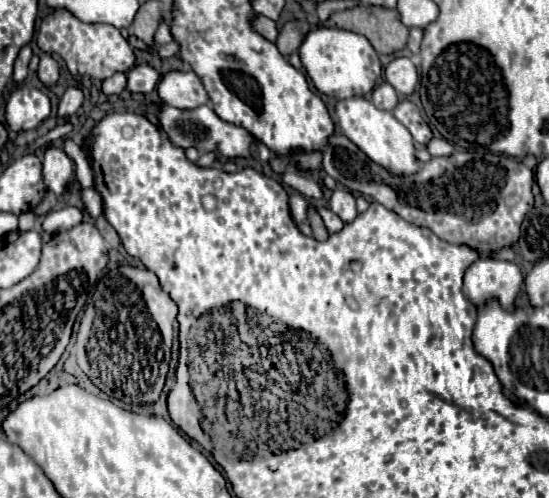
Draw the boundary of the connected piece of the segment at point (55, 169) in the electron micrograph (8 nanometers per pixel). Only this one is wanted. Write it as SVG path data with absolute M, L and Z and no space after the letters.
M47 149L43 159L43 179L49 191L63 195L73 177L73 161L63 153L63 149Z

